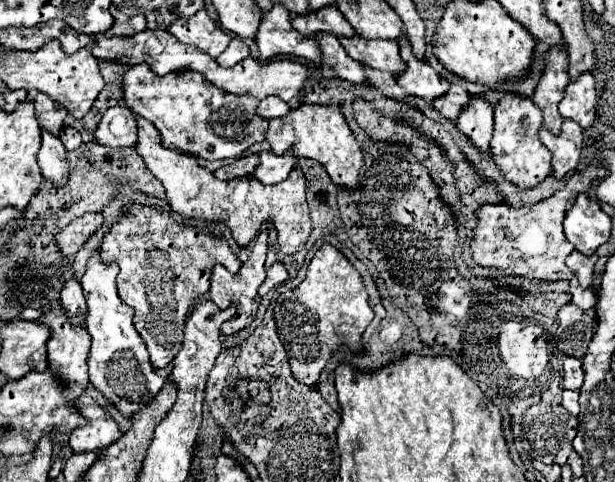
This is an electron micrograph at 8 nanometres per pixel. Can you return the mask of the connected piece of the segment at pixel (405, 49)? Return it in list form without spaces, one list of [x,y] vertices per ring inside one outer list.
[[[401,35],[399,39],[399,53],[405,61],[405,71],[399,73],[397,83],[405,89],[407,95],[423,97],[427,103],[431,103],[435,97],[441,97],[449,89],[449,81],[441,77],[425,59],[417,59],[411,51],[409,39]]]

